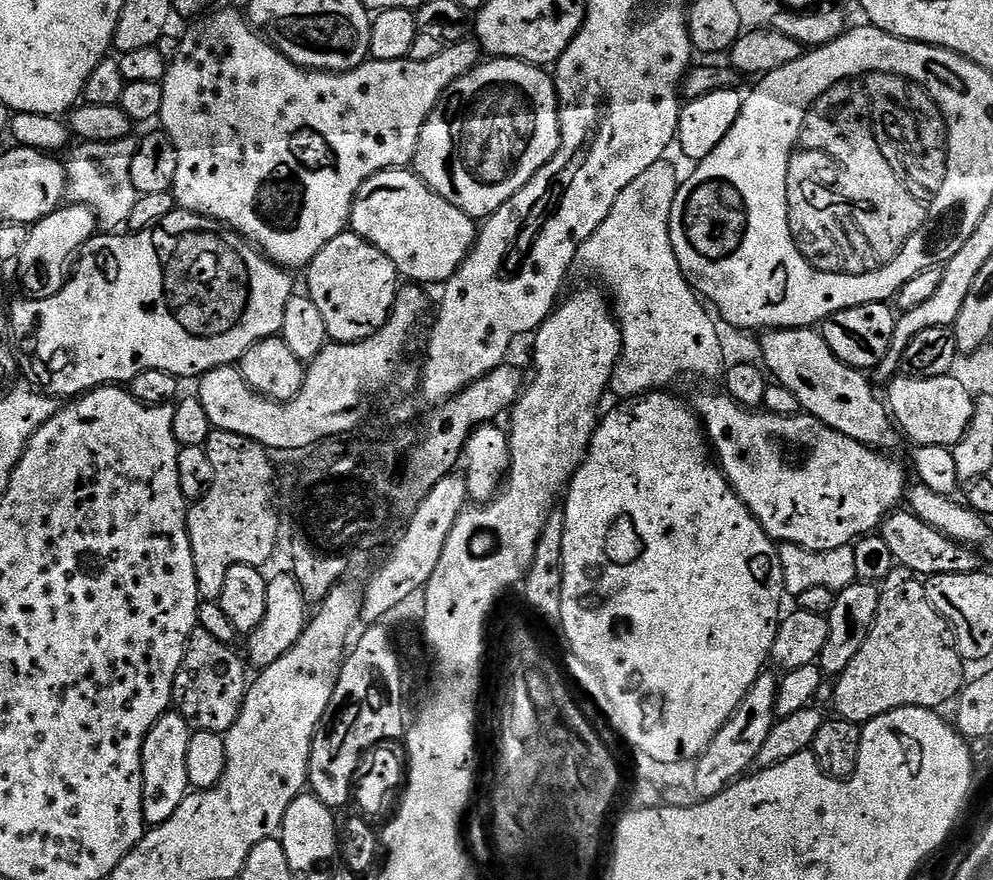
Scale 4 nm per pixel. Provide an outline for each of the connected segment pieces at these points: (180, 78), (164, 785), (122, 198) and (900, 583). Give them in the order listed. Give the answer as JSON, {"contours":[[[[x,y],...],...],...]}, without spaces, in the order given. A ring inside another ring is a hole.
{"contours":[[[[225,6],[221,12],[216,11],[201,15],[198,20],[200,24],[194,25],[181,38],[180,49],[177,50],[176,57],[171,57],[168,72],[162,81],[164,89],[158,124],[168,135],[170,142],[174,142],[174,150],[178,154],[178,170],[174,173],[171,194],[183,211],[196,212],[200,216],[209,216],[227,224],[245,240],[252,241],[268,259],[279,264],[281,268],[307,269],[314,254],[318,254],[318,250],[322,250],[322,246],[326,246],[330,238],[338,238],[338,234],[342,234],[349,227],[352,204],[356,201],[361,186],[374,174],[384,172],[387,168],[408,168],[415,161],[426,118],[444,96],[444,89],[481,63],[481,49],[471,39],[465,38],[459,44],[443,48],[434,58],[430,58],[430,62],[414,62],[409,59],[382,62],[369,59],[349,72],[314,72],[300,68],[293,60],[283,56],[269,40],[248,23],[243,11],[231,6]]],[[[169,710],[158,718],[156,725],[146,734],[142,746],[142,814],[145,825],[166,822],[188,797],[190,785],[186,774],[186,749],[190,747],[193,729],[179,712]]],[[[129,138],[118,142],[83,142],[71,149],[72,157],[66,160],[66,196],[71,203],[81,204],[96,214],[99,227],[104,230],[116,230],[127,225],[130,210],[138,194],[134,182],[130,182],[130,170],[134,162],[137,141]]],[[[897,566],[882,581],[879,589],[878,614],[874,618],[874,626],[870,626],[870,634],[866,634],[862,650],[854,654],[854,662],[846,666],[834,684],[832,704],[836,708],[835,715],[841,720],[849,720],[851,724],[861,726],[899,708],[943,709],[943,704],[951,705],[959,697],[966,683],[966,661],[956,648],[956,634],[946,617],[934,610],[924,589],[924,580],[910,569]]]]}

